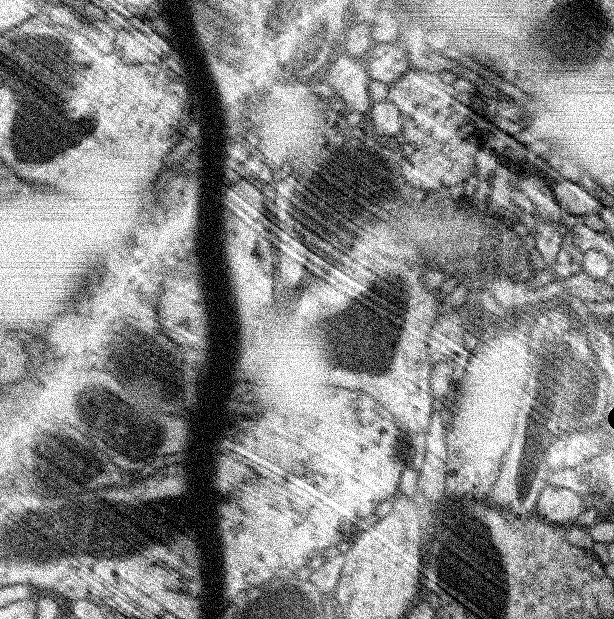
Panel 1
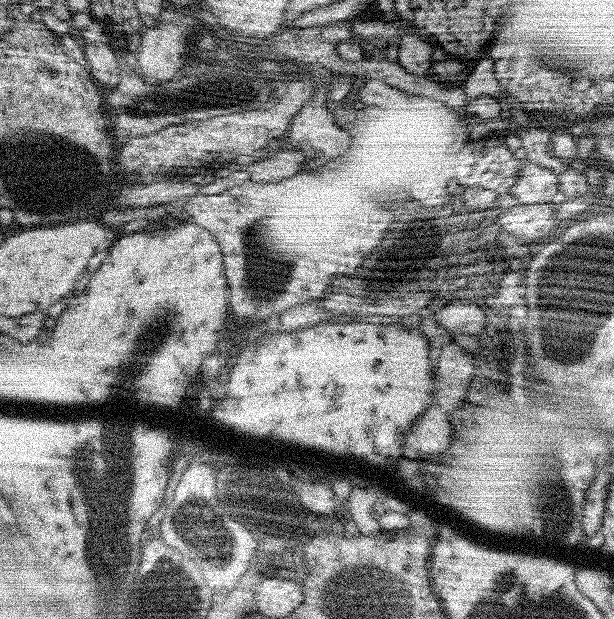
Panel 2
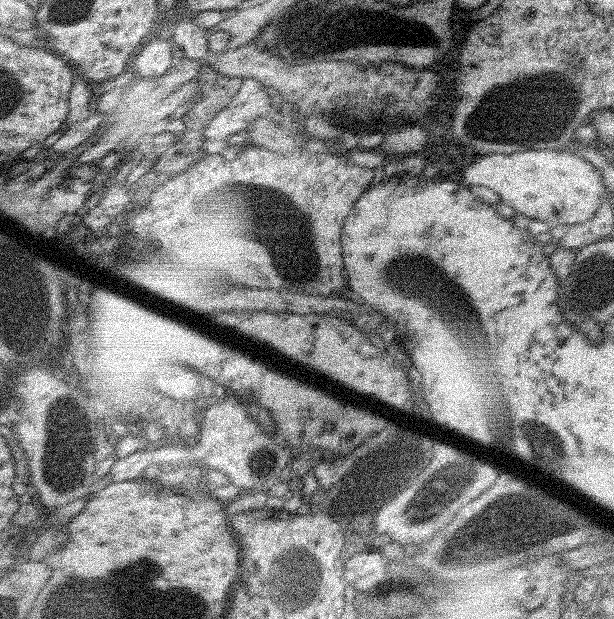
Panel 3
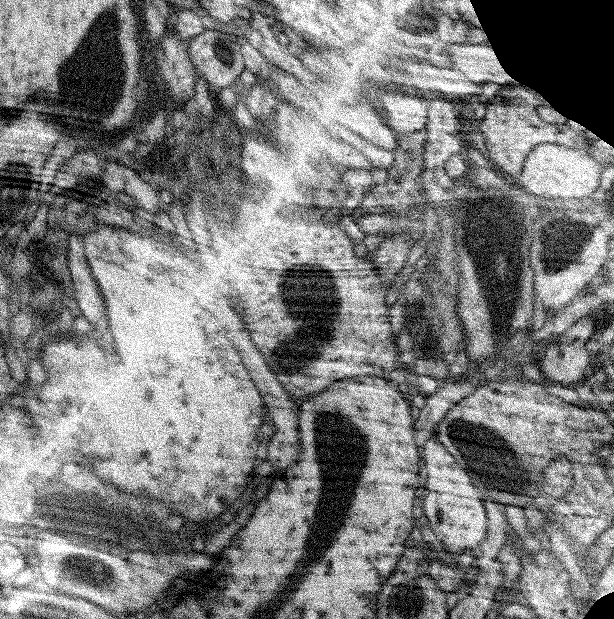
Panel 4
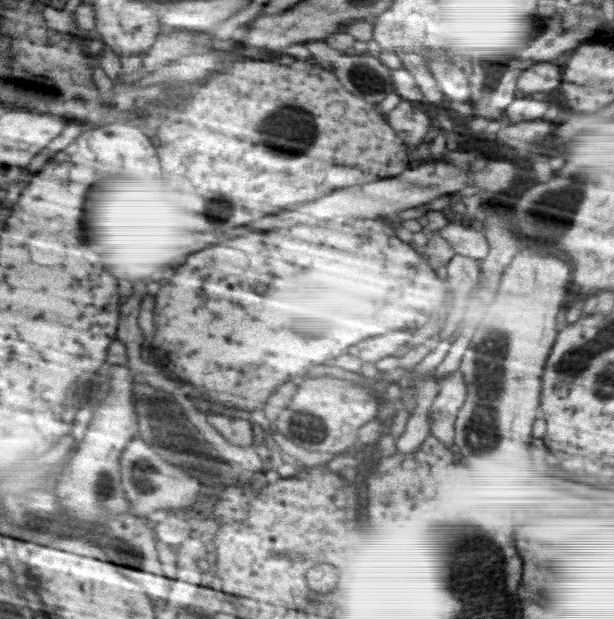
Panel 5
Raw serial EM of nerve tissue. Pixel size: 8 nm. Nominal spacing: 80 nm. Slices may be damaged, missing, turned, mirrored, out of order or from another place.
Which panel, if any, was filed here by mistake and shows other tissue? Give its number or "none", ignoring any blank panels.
none

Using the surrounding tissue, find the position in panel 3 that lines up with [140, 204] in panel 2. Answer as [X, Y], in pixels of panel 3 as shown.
[433, 152]

